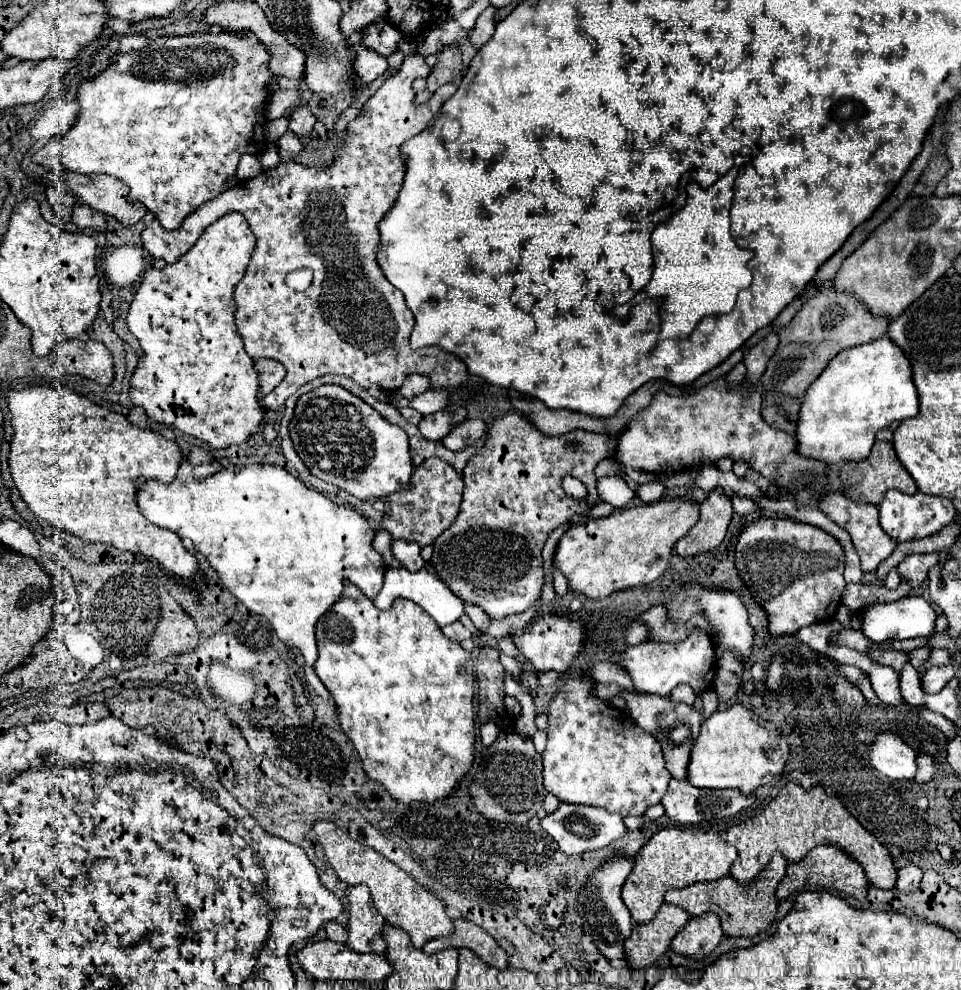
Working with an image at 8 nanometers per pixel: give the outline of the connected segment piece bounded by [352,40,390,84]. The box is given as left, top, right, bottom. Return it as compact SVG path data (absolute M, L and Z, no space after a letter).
M352 40L352 48L354 48L354 72L358 72L358 76L370 84L376 78L380 78L382 74L388 72L388 60L372 50L366 50L366 46L360 44L360 40Z

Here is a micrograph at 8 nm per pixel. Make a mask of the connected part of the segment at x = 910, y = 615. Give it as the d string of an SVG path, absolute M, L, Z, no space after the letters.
M904 596L896 602L874 602L860 610L862 620L862 634L868 636L872 642L886 642L886 640L906 640L916 636L930 636L934 632L936 612L932 606L920 596Z

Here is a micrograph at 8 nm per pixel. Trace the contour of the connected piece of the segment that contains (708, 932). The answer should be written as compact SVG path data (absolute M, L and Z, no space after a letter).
M702 916L702 918L692 918L672 940L670 950L682 956L692 956L694 960L704 960L722 940L722 928L720 928L720 920L716 920L716 916Z

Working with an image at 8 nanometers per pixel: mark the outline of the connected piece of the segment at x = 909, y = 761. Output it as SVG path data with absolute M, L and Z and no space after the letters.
M886 732L878 734L868 750L870 762L880 774L892 780L912 780L916 776L916 750L910 748L910 744L900 736Z

